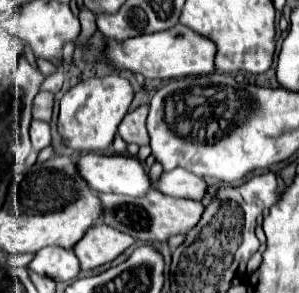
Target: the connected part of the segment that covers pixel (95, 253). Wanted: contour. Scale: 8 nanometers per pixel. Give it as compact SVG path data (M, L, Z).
M96 224L76 242L72 252L80 260L80 270L92 270L106 262L112 262L132 244L132 236L106 224Z

